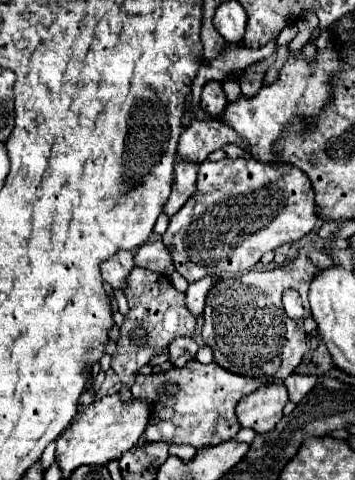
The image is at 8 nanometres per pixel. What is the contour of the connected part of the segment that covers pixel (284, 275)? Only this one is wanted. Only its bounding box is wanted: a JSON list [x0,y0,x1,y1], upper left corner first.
[203,253,321,381]

